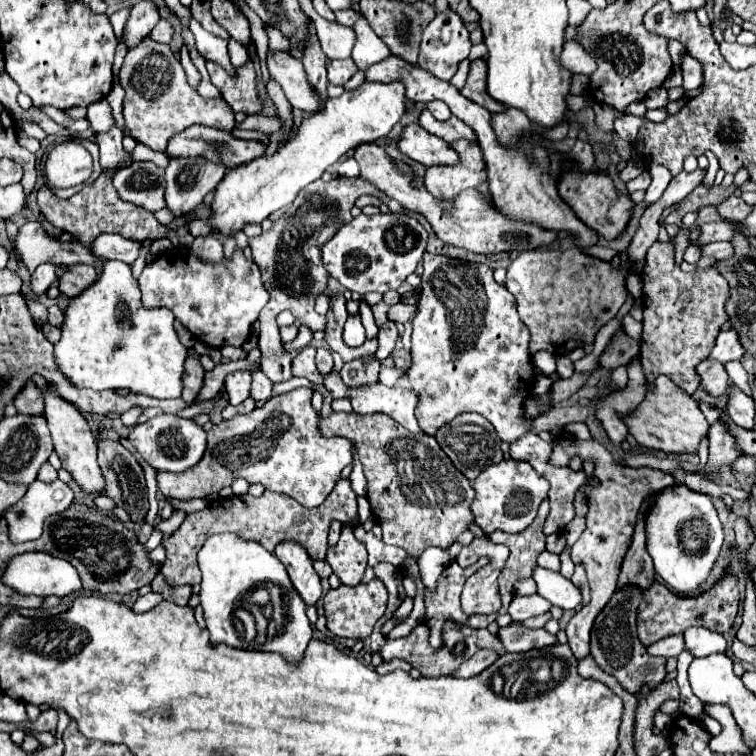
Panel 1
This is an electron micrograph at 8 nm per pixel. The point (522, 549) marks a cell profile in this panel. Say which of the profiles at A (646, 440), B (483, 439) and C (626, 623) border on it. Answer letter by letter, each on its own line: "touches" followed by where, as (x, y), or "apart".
A: apart
B: apart
C: apart

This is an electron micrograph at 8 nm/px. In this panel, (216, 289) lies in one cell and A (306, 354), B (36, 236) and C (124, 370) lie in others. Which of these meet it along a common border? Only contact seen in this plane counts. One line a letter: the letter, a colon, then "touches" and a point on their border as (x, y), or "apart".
A: apart
B: apart
C: touches (153, 307)

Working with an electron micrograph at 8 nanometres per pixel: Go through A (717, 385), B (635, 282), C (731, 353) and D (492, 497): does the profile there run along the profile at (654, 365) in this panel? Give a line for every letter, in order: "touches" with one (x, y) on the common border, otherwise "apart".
A: touches (697, 371)
B: touches (642, 285)
C: touches (714, 344)
D: apart

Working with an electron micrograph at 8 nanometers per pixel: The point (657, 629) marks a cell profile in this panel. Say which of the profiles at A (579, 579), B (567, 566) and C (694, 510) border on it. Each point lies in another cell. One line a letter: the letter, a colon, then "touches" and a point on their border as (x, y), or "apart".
A: apart
B: apart
C: touches (680, 595)

